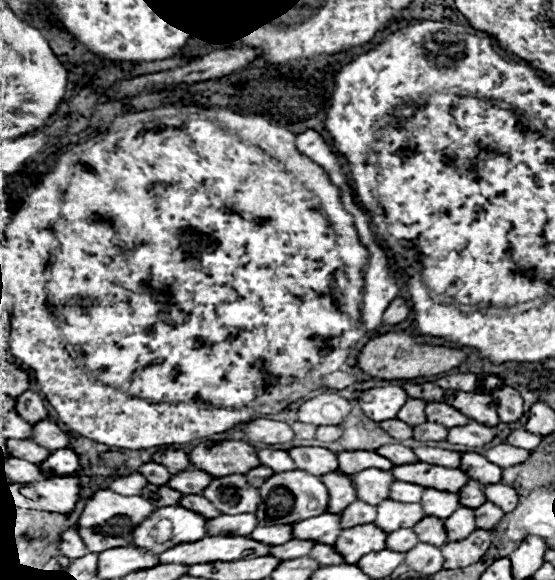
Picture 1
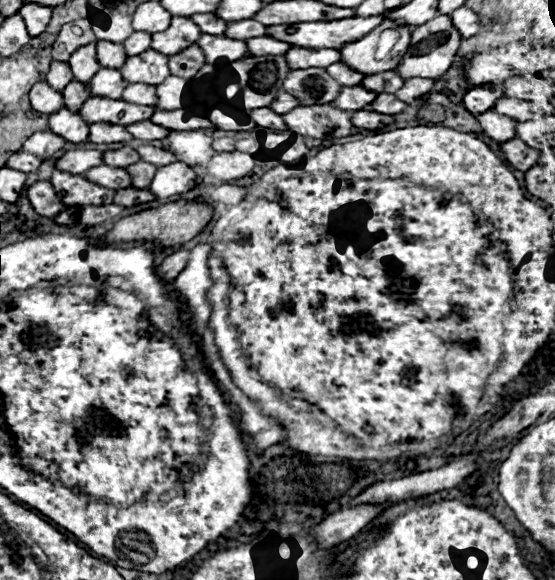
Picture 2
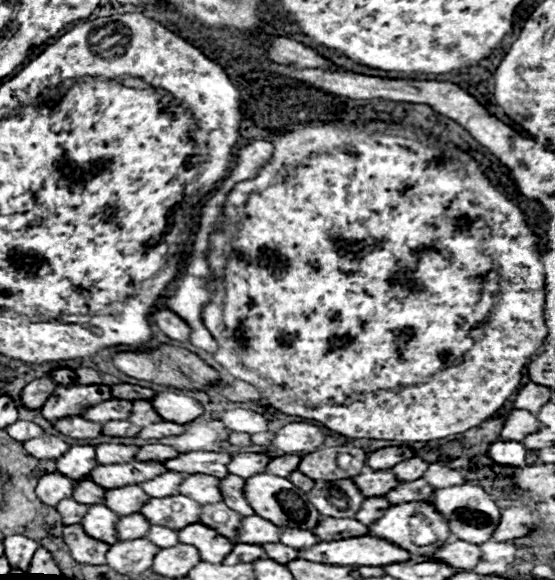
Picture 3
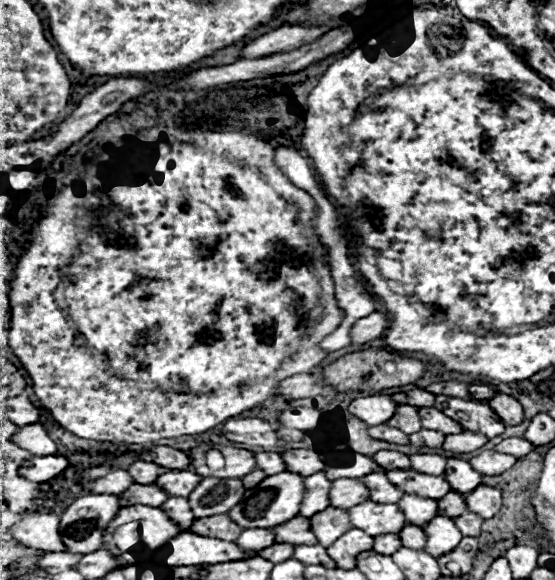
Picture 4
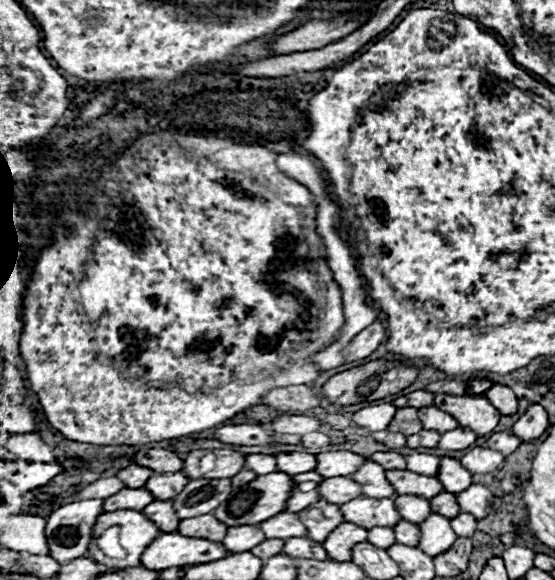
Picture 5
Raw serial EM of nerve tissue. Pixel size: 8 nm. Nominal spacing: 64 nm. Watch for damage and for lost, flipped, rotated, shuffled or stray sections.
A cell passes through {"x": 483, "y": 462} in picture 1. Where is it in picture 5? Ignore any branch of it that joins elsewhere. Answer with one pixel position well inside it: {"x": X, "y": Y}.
{"x": 454, "y": 477}

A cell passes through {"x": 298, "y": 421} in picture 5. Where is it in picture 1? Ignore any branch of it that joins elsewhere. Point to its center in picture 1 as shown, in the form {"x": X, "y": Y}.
{"x": 327, "y": 409}

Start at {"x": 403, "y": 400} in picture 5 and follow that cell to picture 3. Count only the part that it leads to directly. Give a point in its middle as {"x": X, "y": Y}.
{"x": 131, "y": 392}

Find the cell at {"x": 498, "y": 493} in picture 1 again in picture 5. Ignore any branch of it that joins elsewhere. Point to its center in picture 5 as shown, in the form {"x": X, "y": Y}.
{"x": 478, "y": 501}

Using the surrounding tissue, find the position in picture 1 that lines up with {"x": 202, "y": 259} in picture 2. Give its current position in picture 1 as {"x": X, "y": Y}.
{"x": 360, "y": 320}

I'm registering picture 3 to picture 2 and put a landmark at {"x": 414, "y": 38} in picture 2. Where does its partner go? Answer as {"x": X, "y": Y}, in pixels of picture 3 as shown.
{"x": 443, "y": 528}

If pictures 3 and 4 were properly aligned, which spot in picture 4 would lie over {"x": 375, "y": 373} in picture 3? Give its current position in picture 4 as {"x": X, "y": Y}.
{"x": 174, "y": 372}

